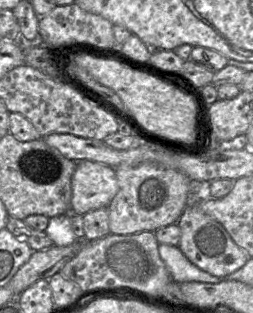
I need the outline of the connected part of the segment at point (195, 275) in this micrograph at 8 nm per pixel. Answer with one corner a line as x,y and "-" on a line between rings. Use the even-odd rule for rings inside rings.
159,244
158,251
174,282
181,284
191,281
204,283
219,283
221,281
221,278
193,264
178,246

